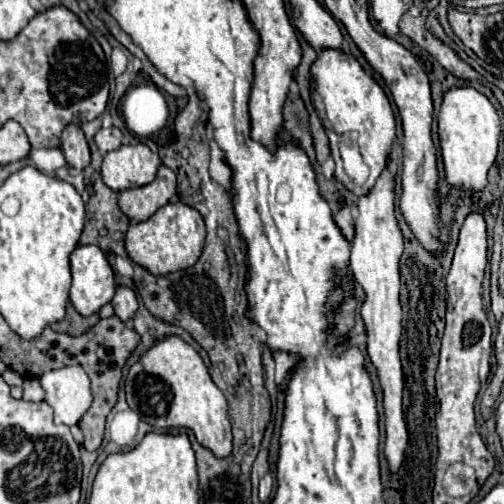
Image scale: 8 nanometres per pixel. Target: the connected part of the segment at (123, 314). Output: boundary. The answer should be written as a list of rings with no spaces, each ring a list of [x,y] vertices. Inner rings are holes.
[[[119,286],[117,288],[111,304],[115,308],[115,314],[123,322],[127,322],[129,318],[133,318],[135,312],[137,312],[137,296],[135,296],[135,292],[131,288],[125,288],[125,286]]]

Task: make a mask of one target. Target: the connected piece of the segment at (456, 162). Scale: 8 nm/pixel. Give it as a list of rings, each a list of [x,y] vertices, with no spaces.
[[[451,88],[439,112],[439,144],[449,186],[479,192],[487,186],[487,172],[495,164],[497,144],[501,136],[499,116],[493,104],[475,88]]]

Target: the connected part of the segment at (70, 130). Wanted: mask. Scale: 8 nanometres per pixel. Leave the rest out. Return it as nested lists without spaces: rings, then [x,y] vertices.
[[[69,124],[63,134],[61,134],[61,150],[65,154],[65,160],[69,166],[83,170],[89,166],[91,162],[91,154],[89,154],[89,146],[87,140],[83,136],[83,130],[75,124]]]

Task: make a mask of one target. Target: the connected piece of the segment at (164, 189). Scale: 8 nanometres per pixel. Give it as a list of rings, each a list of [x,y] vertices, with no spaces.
[[[161,166],[157,178],[151,184],[119,192],[119,208],[127,218],[143,222],[151,218],[161,206],[171,202],[175,196],[177,196],[175,172],[167,166]]]

